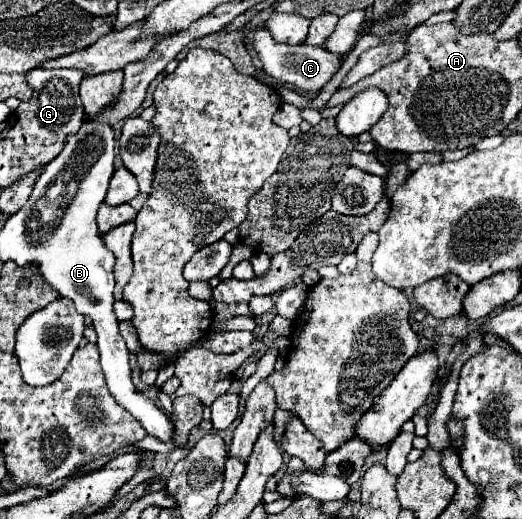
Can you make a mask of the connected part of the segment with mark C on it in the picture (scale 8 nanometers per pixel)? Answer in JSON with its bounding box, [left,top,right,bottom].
[253,30,343,94]

